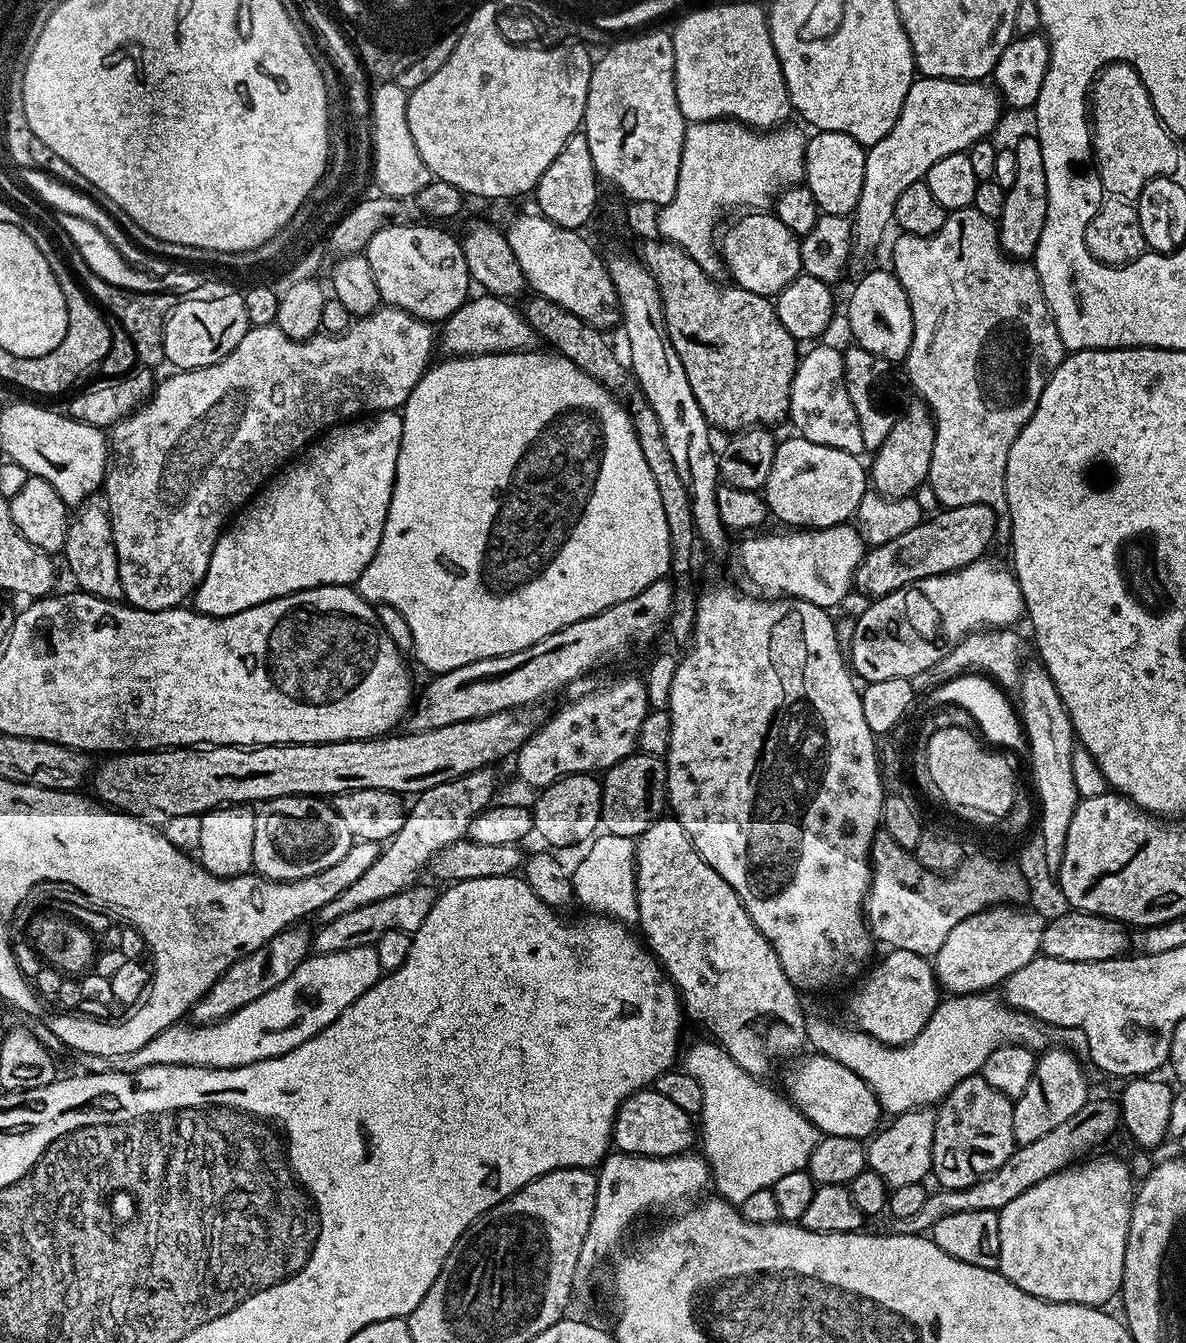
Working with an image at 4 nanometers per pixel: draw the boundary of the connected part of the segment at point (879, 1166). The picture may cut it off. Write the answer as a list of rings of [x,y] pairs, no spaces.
[[[923,1106],[893,1115],[889,1120],[892,1121],[889,1124],[887,1121],[867,1141],[867,1167],[874,1174],[878,1174],[878,1178],[882,1178],[882,1182],[886,1182],[889,1189],[927,1181],[932,1171],[932,1151],[936,1129],[935,1111],[931,1107]]]

